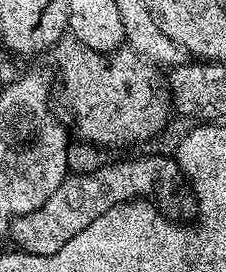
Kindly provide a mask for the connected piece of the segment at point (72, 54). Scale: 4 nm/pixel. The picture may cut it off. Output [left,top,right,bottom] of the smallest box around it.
[58,43,173,149]

